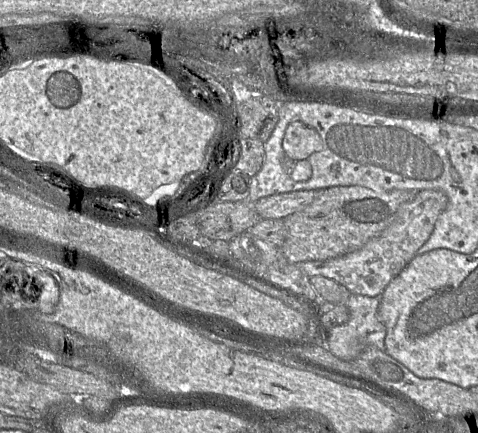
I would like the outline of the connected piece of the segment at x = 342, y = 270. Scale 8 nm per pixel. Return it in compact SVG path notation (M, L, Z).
M422 190L415 194L414 198L402 204L389 226L376 237L368 241L362 248L352 253L328 259L324 261L305 261L303 263L291 263L297 265L309 277L324 276L346 287L351 294L359 294L368 297L380 296L387 285L405 268L416 256L418 249L429 239L435 223L447 206L447 196L440 190Z

